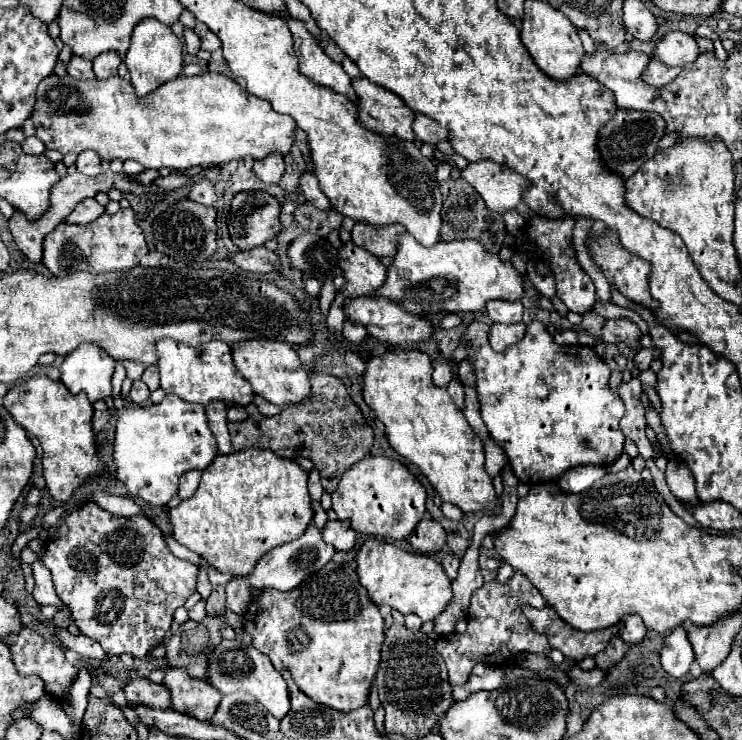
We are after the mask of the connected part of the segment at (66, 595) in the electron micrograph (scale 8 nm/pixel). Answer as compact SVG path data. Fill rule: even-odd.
M94 502L70 512L60 522L58 536L50 538L46 544L44 564L50 568L56 594L70 608L74 624L84 636L98 640L112 656L148 656L150 648L162 644L166 632L170 630L174 610L184 606L186 598L196 592L198 566L176 558L170 552L162 530L150 518L144 514L130 518L116 516Z

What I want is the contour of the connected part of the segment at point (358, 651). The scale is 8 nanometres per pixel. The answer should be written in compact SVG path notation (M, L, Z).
M350 560L350 562L328 562L322 570L318 570L316 574L308 576L304 582L300 582L294 590L290 592L280 592L280 590L264 590L252 604L250 608L246 610L244 614L244 630L252 636L252 644L264 652L276 670L290 670L296 686L312 700L324 704L324 706L330 706L334 710L340 710L340 712L350 712L350 710L356 710L360 706L364 706L368 702L368 690L372 686L372 680L374 680L374 674L378 670L378 664L380 664L380 648L382 648L382 642L384 642L384 618L380 616L378 612L378 606L370 600L366 588L358 582L358 574L356 574L356 562Z

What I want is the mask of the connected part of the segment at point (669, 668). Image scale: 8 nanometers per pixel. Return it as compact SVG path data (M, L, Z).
M674 628L662 644L660 650L660 664L662 668L674 676L684 678L690 672L690 664L694 662L694 652L684 628Z

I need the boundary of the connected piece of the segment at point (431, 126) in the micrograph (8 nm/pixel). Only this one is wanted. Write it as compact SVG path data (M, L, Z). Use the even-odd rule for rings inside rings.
M416 116L414 120L414 132L416 132L416 138L422 140L422 142L442 142L442 140L448 140L448 130L444 130L440 124L436 124L432 118L426 118L426 116Z

